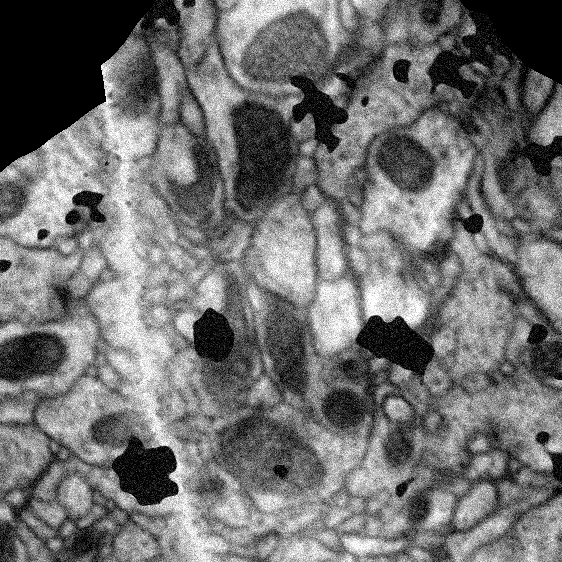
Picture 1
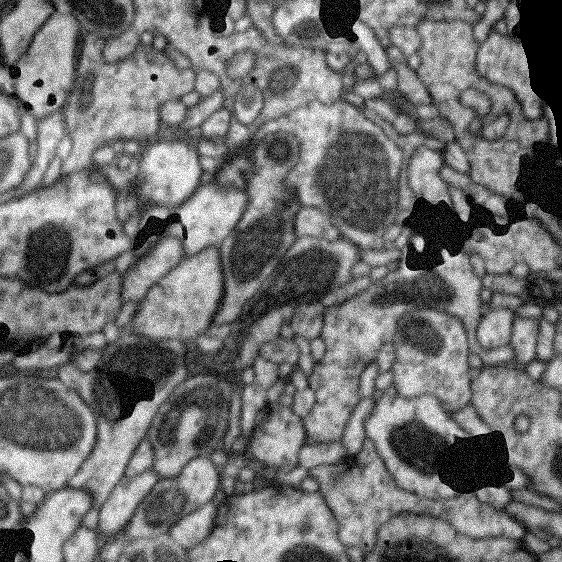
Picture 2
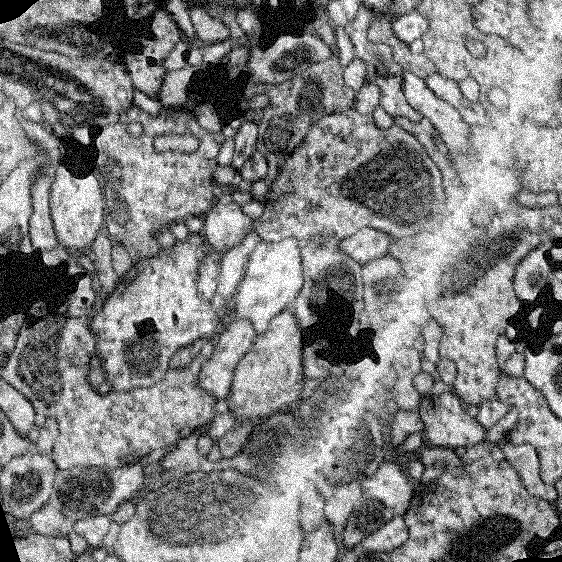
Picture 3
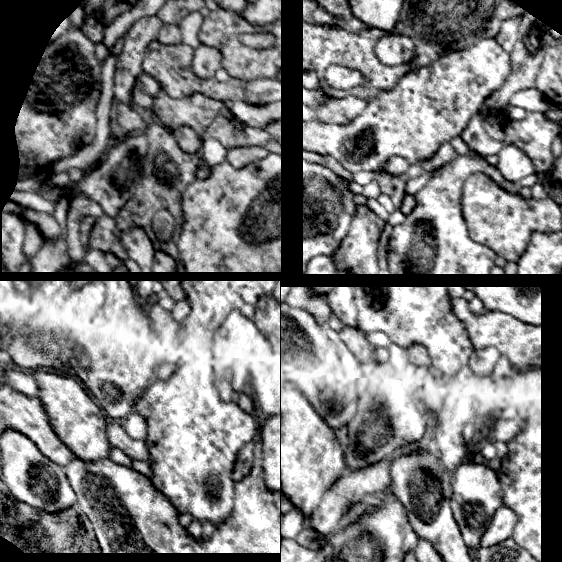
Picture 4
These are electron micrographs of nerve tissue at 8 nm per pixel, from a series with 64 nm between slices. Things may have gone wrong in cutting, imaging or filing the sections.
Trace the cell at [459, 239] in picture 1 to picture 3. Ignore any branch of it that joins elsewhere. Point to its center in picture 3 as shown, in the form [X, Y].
[147, 191]

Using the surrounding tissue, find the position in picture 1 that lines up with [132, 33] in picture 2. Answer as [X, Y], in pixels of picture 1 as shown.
[527, 366]

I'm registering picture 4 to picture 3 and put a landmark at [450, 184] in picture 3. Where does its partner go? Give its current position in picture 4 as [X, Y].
[348, 167]

